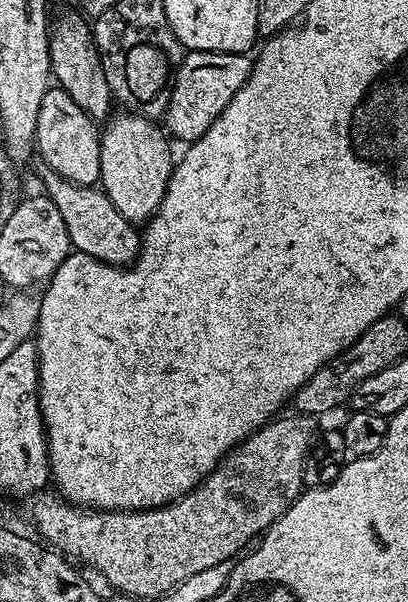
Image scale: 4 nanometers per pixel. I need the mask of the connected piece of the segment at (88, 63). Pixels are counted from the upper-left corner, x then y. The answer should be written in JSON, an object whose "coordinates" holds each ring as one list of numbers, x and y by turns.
{"coordinates":[[77,16,66,17,58,26,50,29,50,72,57,88,68,91,68,95,72,95,76,104,84,107,94,122,102,123,111,116,112,94,100,63,100,55,94,48,91,22,85,16]]}

